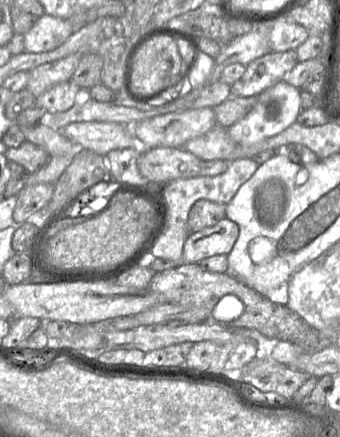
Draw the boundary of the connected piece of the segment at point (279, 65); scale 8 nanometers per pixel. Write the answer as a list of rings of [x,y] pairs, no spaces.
[[[295,50],[271,52],[246,65],[244,74],[231,86],[236,97],[258,96],[283,81],[297,63]]]

